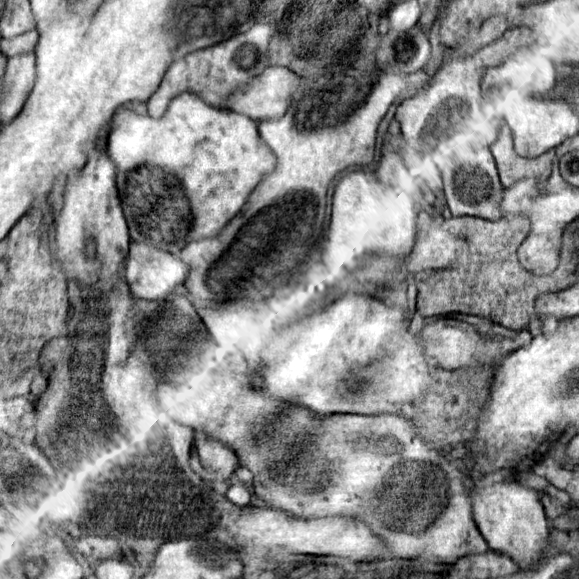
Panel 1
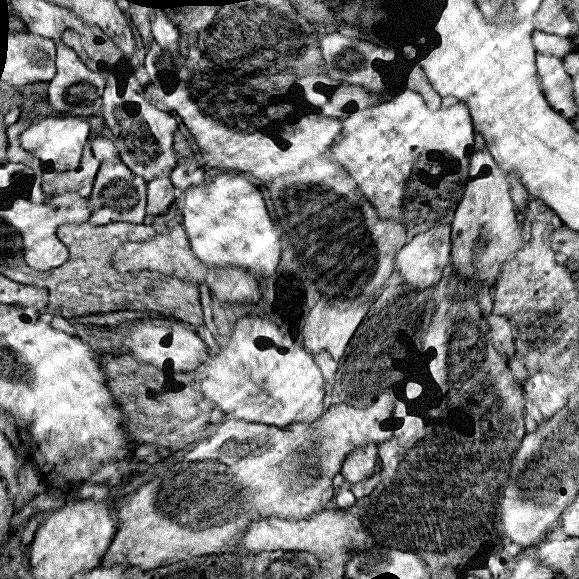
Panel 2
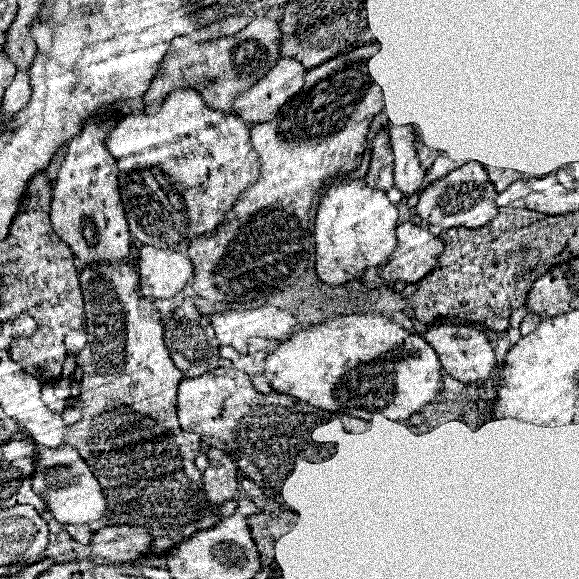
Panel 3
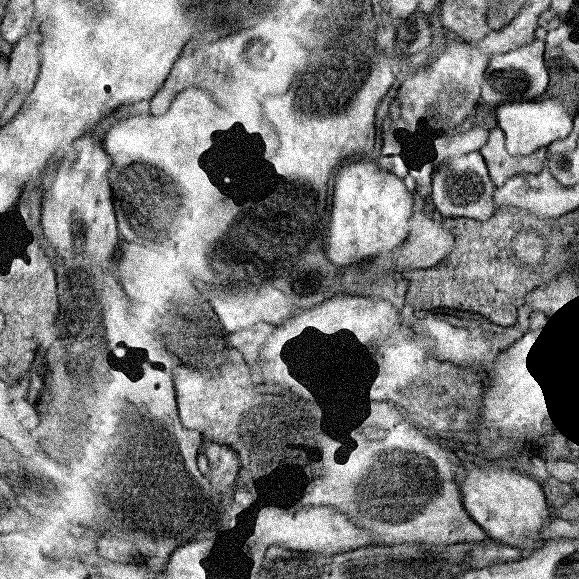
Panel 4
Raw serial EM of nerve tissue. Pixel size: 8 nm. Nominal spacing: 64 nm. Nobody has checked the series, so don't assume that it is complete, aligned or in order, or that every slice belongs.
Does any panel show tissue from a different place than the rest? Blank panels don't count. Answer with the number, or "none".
none

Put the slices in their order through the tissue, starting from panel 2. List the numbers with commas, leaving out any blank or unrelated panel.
2, 1, 4, 3

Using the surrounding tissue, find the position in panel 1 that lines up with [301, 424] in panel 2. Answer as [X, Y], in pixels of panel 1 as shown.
[295, 409]

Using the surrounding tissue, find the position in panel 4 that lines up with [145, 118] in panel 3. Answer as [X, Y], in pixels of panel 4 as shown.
[151, 119]

